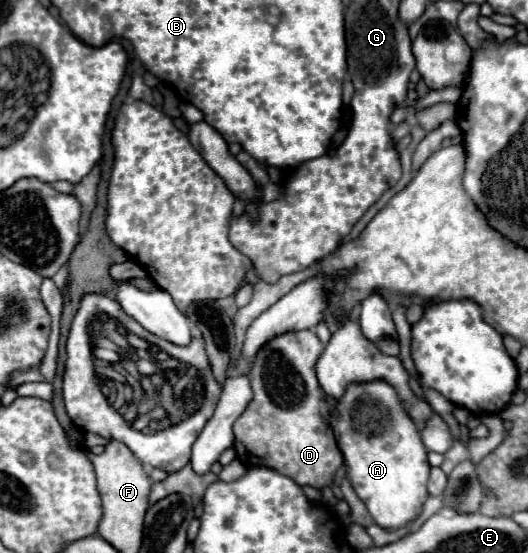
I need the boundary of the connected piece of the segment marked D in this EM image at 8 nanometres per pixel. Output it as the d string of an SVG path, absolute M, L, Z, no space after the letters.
M303 329L299 333L283 333L283 337L273 337L267 341L267 345L263 345L263 349L259 349L255 355L249 373L253 399L233 425L233 449L245 467L269 467L291 477L301 487L309 485L319 491L333 483L335 471L343 465L343 455L339 453L329 427L329 401L315 377L315 361L321 351L323 343L311 329Z

